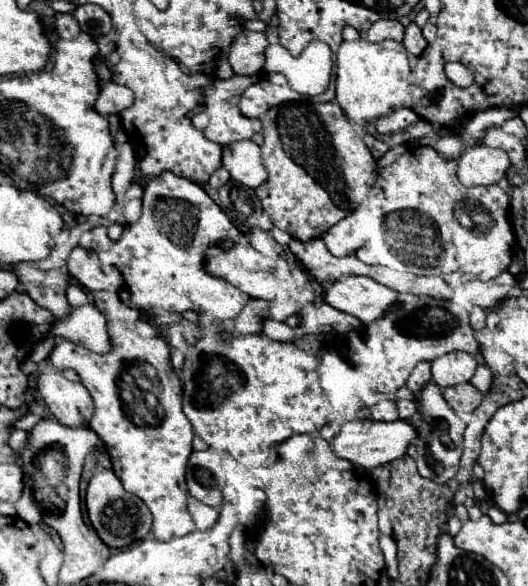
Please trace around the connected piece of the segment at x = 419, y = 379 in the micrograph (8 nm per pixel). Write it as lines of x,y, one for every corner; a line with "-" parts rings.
420,363
412,369
412,375
406,383
406,389
410,391
418,391
420,387
424,387
424,383
430,379
430,363

